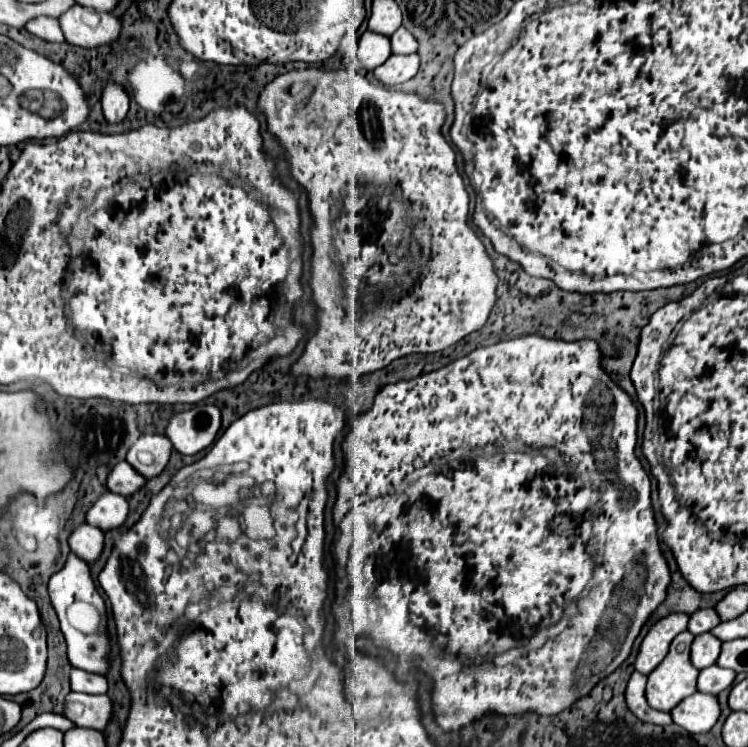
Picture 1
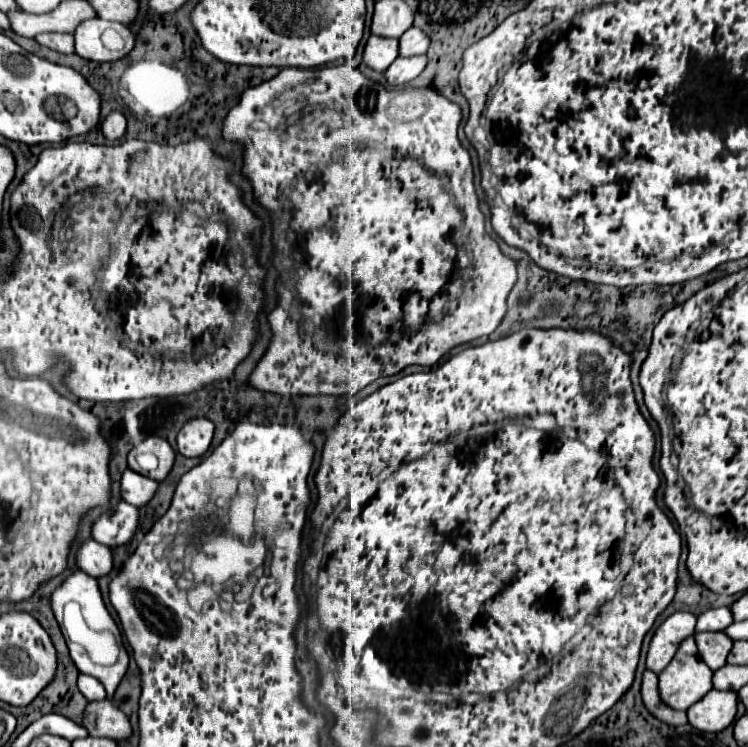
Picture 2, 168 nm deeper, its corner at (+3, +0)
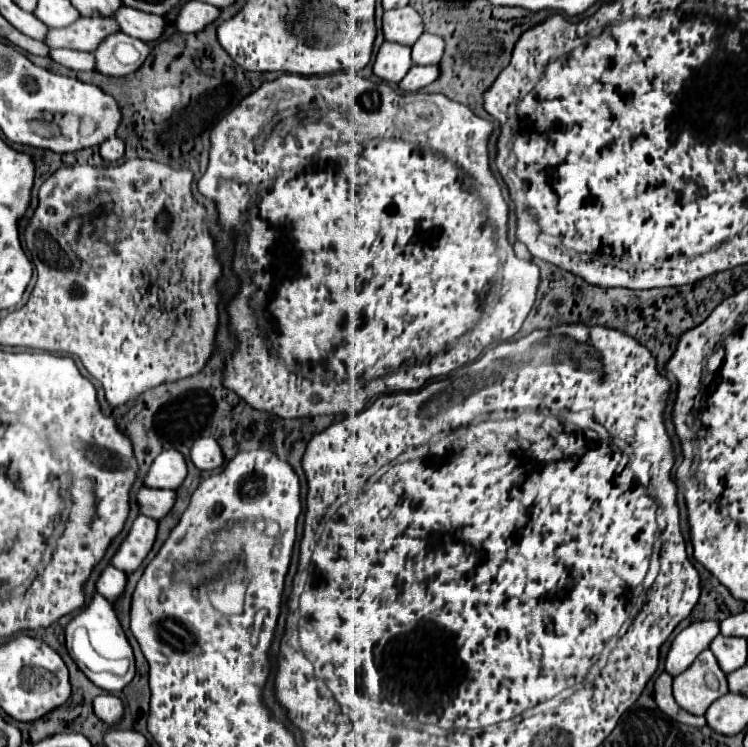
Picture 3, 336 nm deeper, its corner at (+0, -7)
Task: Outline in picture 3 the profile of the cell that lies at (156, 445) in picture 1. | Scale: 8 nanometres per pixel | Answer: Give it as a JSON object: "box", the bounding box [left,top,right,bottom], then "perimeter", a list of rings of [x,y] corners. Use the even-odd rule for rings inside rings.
{"box":[144,449,188,489],"perimeter":[[[166,449],[154,459],[144,483],[146,487],[154,489],[178,489],[184,483],[186,475],[188,467],[184,455],[176,449]]]}

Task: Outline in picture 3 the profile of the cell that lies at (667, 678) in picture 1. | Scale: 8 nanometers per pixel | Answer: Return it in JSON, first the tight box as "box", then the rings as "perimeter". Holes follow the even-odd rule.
{"box":[674,649,726,715],"perimeter":[[[710,649],[702,651],[684,673],[674,677],[674,699],[682,709],[686,709],[692,715],[704,715],[706,709],[726,693],[726,673],[720,669]],[[708,675],[714,675],[718,679],[718,689],[712,689],[708,685]]]}

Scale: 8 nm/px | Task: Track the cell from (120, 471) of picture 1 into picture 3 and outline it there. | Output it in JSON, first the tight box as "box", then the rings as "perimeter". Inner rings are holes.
{"box":[138,487,176,519],"perimeter":[[[142,487],[140,493],[138,493],[138,503],[140,503],[140,513],[142,515],[148,515],[152,519],[162,519],[174,507],[176,491]]]}

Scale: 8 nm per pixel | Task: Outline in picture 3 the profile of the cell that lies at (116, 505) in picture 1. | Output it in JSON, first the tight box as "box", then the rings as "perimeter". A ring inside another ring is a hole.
{"box":[112,515,158,573],"perimeter":[[[140,515],[134,521],[128,537],[122,541],[118,553],[114,555],[112,565],[124,573],[134,573],[150,553],[156,539],[156,531],[158,531],[158,521]]]}

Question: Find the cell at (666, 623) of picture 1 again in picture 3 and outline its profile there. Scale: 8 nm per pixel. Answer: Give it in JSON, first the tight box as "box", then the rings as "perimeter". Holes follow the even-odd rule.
{"box":[664,621,720,677],"perimeter":[[[698,621],[690,623],[672,643],[670,653],[664,661],[666,671],[676,677],[688,669],[694,659],[710,647],[712,639],[720,633],[720,621]]]}

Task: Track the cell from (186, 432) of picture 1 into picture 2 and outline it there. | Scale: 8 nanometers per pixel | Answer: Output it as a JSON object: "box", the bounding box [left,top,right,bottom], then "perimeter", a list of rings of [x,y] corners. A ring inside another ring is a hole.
{"box":[177,418,213,458],"perimeter":[[[209,418],[187,420],[177,434],[177,450],[187,458],[197,458],[207,452],[213,440],[213,422]]]}

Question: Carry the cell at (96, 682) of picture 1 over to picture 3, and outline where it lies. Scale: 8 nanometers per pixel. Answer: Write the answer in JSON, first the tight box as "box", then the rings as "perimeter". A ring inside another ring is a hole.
{"box":[94,693,124,727],"perimeter":[[[102,693],[94,699],[94,713],[98,715],[98,719],[102,719],[106,725],[116,727],[122,717],[124,717],[124,705],[116,695],[110,693]]]}

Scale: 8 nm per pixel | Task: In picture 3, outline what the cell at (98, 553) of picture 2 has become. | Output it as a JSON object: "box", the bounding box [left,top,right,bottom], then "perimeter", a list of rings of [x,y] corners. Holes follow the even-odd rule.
{"box":[96,567,126,603],"perimeter":[[[106,567],[100,575],[100,579],[96,581],[96,589],[98,593],[108,599],[110,603],[114,603],[122,593],[124,593],[124,587],[126,587],[126,575],[122,571],[118,571],[116,567]]]}

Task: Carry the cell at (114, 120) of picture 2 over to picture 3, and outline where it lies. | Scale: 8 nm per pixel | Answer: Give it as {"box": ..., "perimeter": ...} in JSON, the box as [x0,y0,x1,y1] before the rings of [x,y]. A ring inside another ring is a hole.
{"box":[100,137,124,163],"perimeter":[[[112,137],[112,139],[104,141],[104,143],[100,145],[100,155],[102,155],[104,161],[110,161],[110,163],[118,161],[118,159],[124,155],[124,143],[122,143],[122,139]]]}

